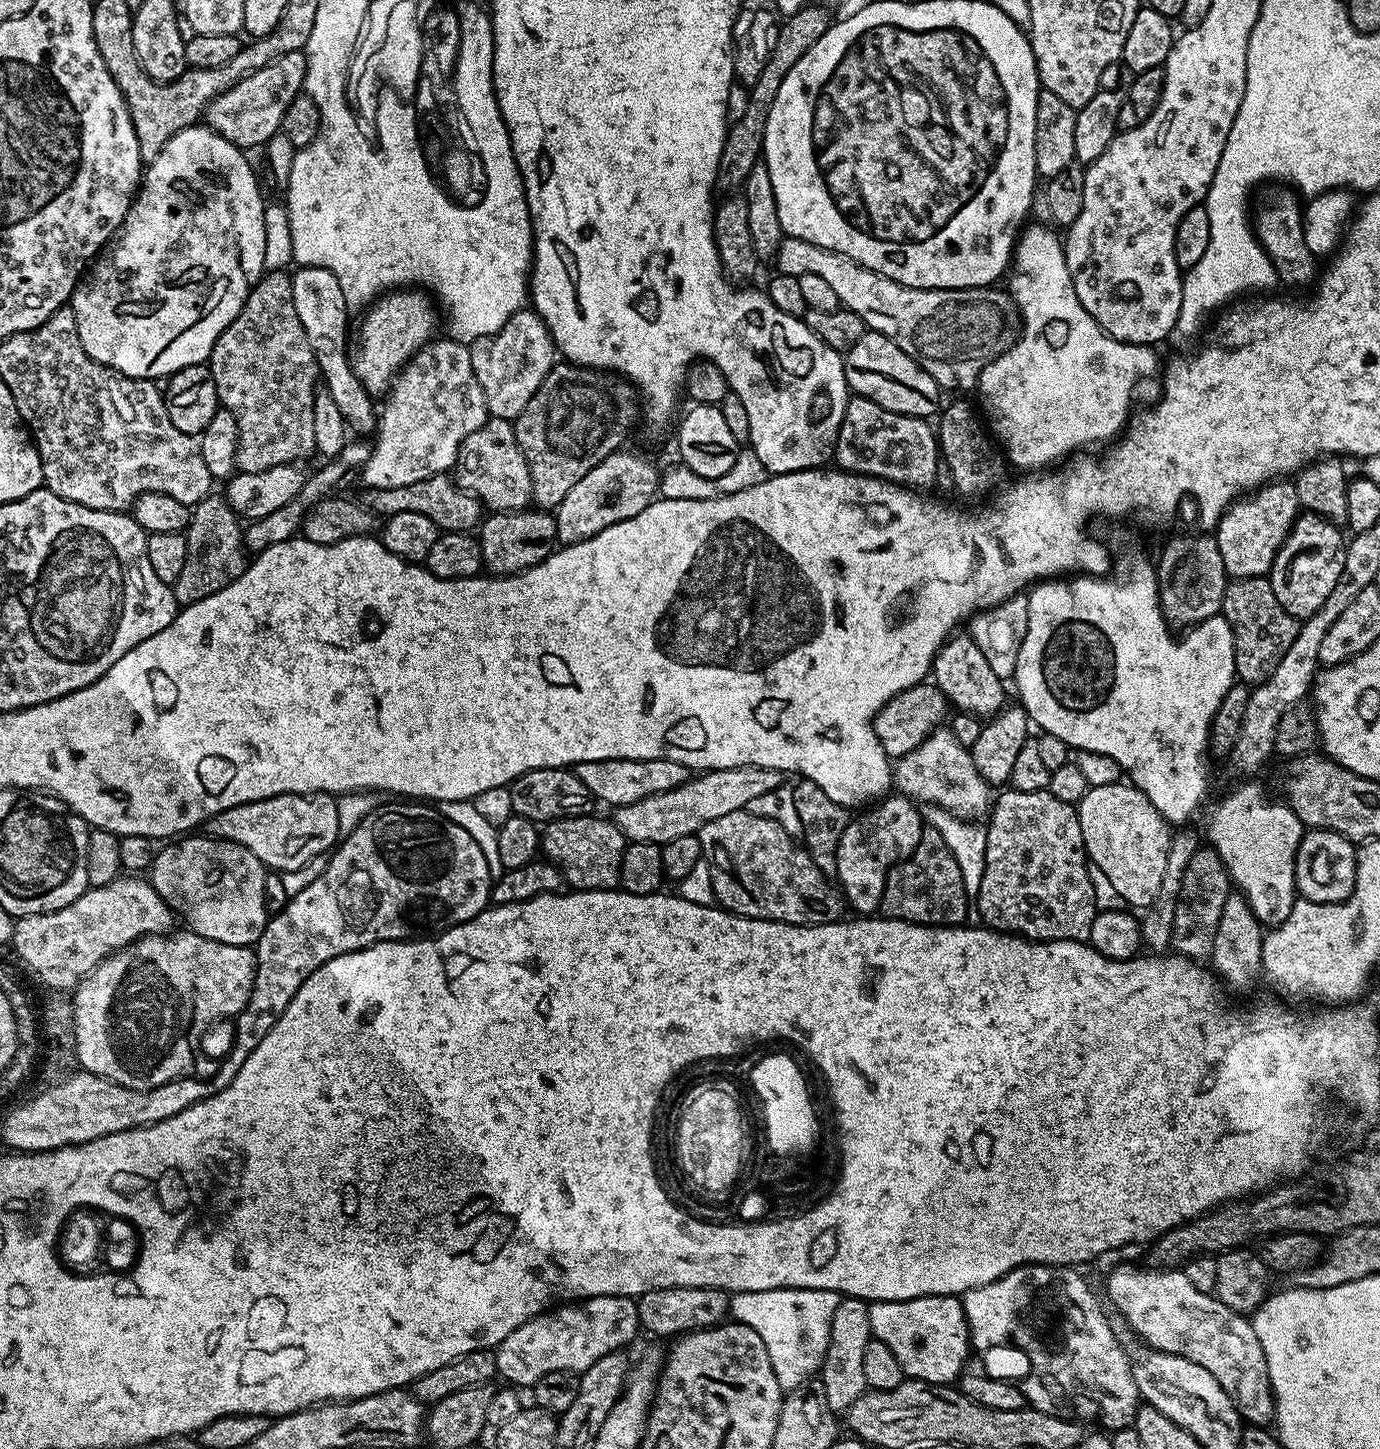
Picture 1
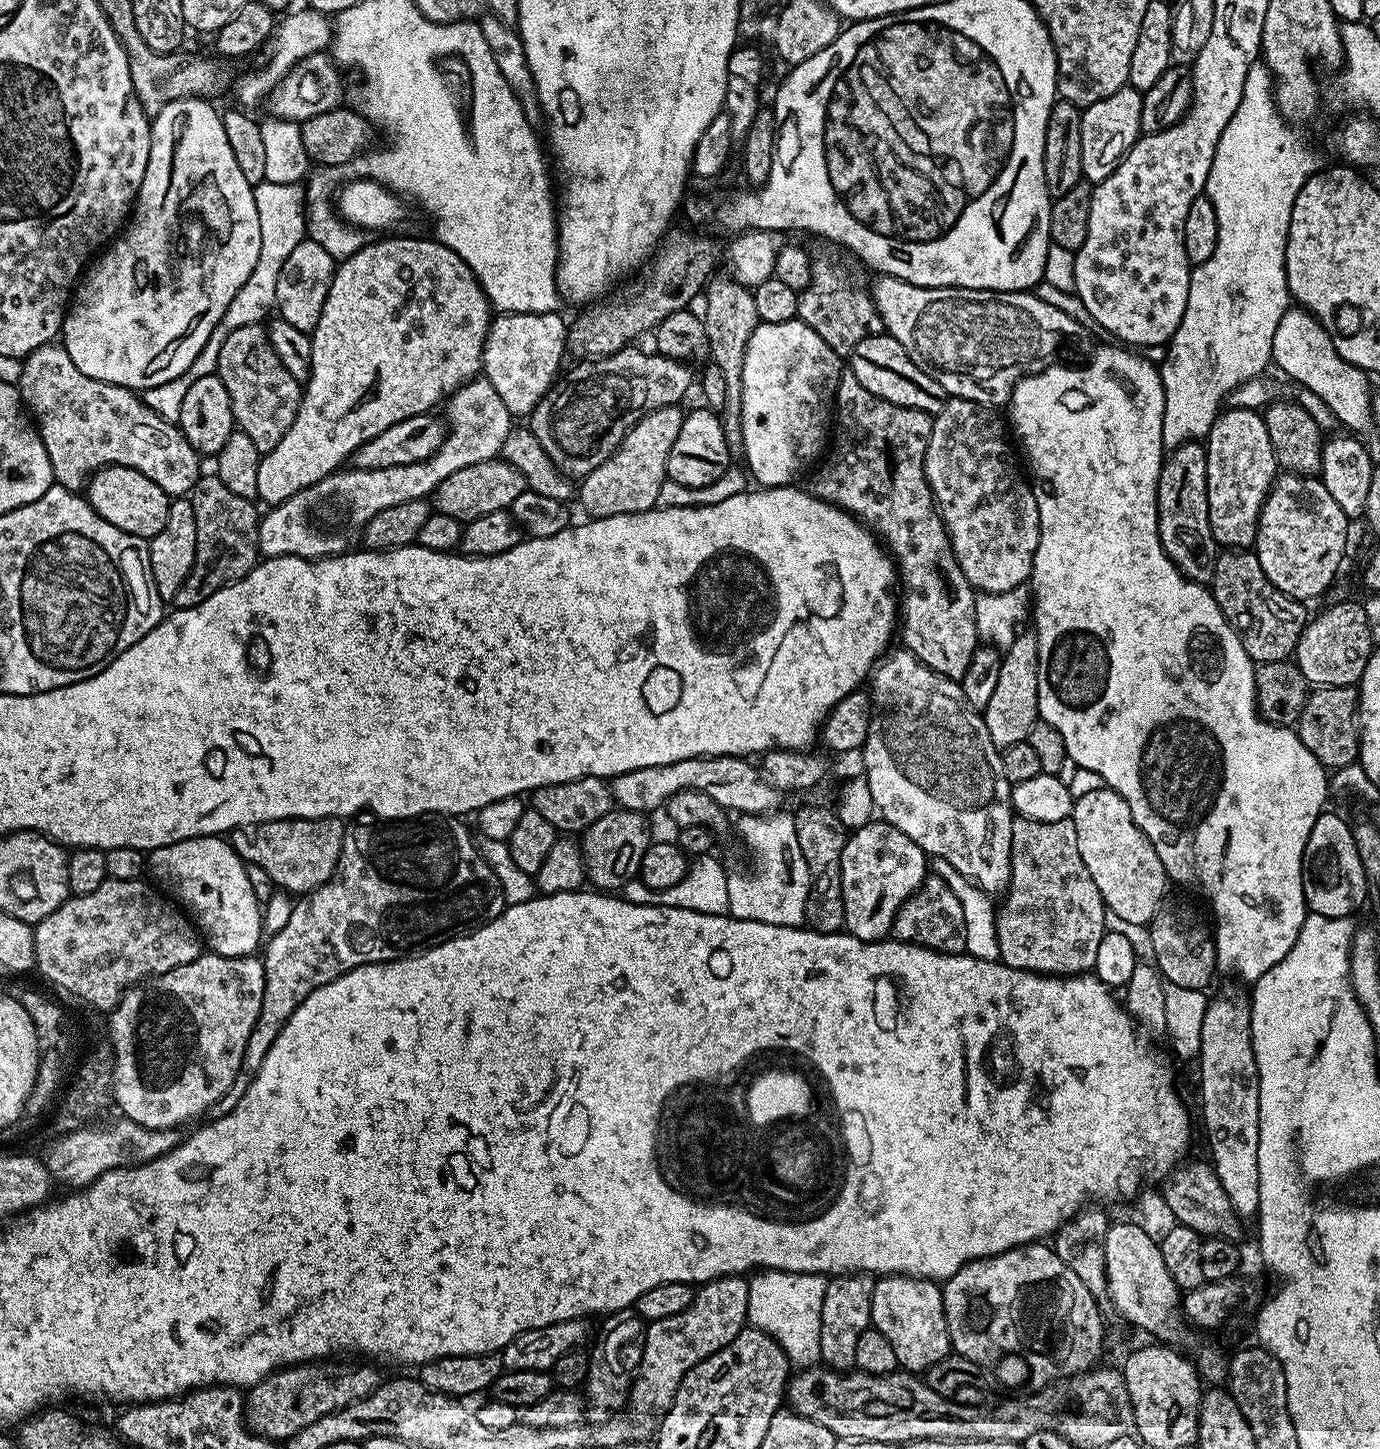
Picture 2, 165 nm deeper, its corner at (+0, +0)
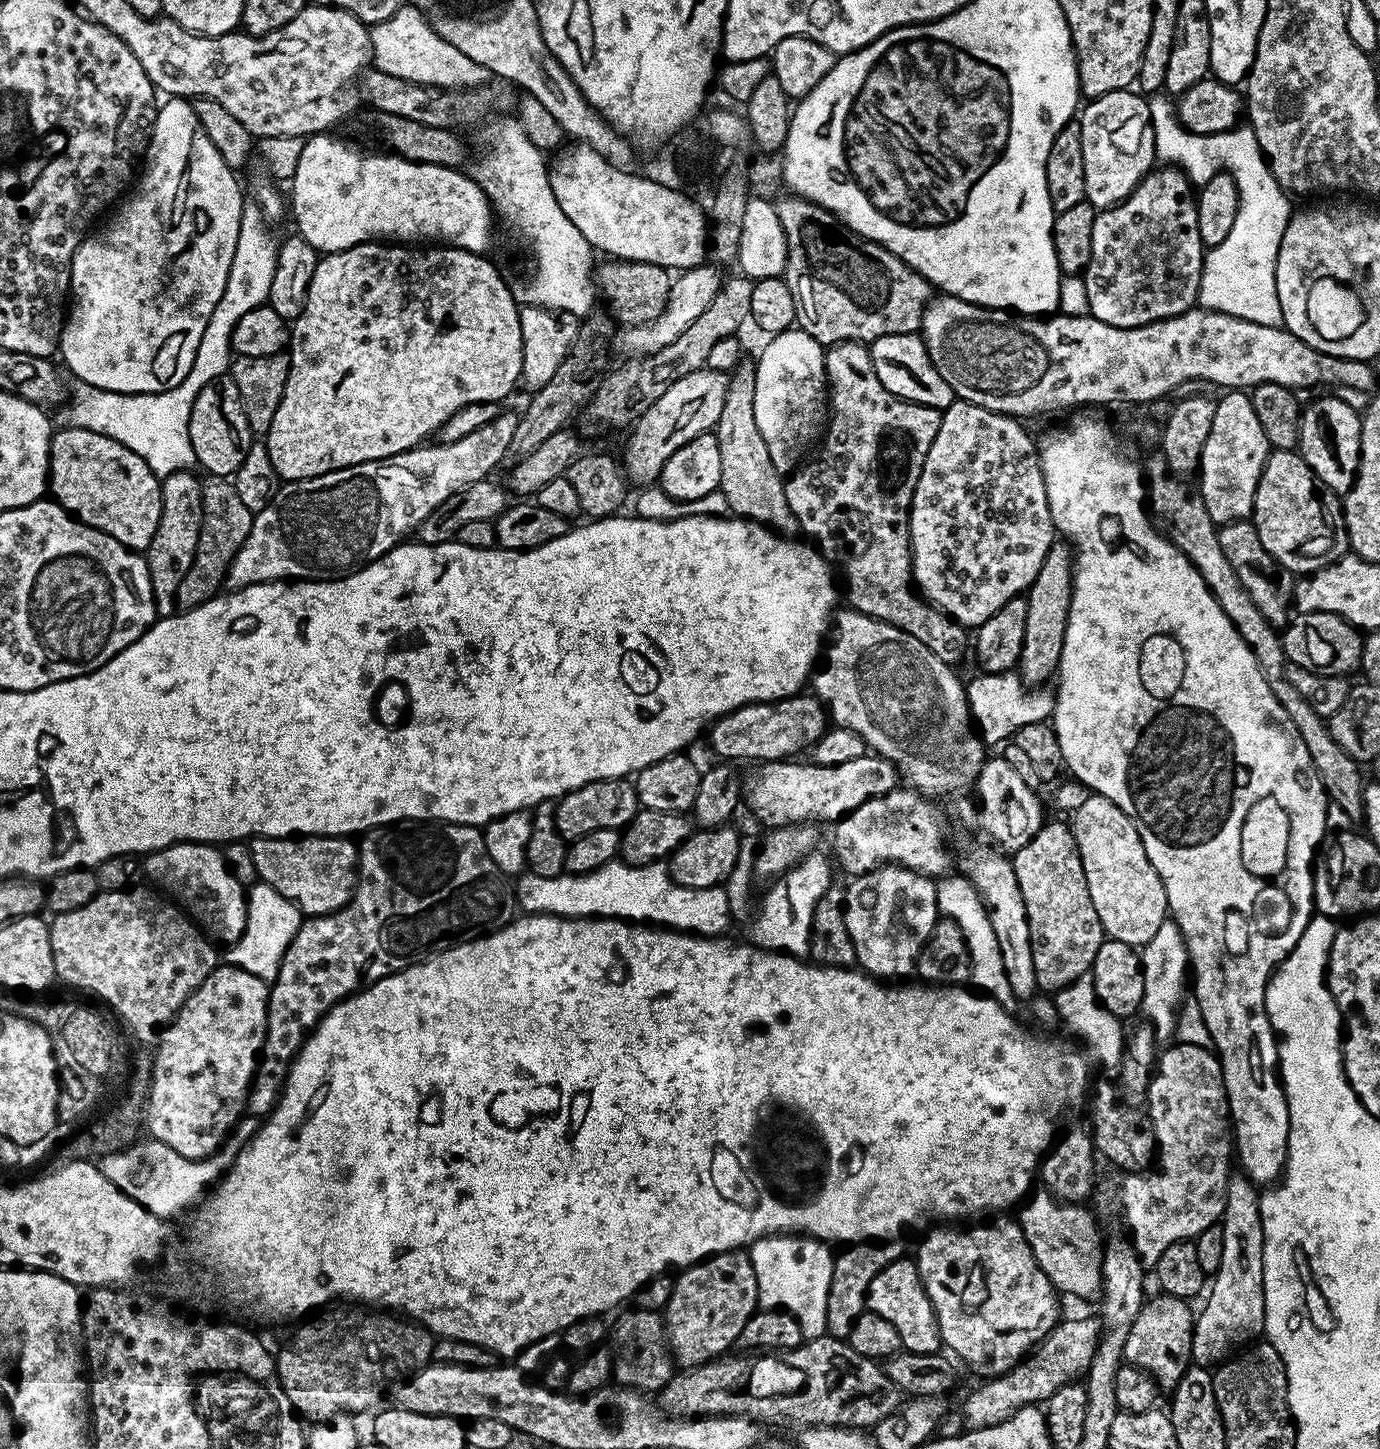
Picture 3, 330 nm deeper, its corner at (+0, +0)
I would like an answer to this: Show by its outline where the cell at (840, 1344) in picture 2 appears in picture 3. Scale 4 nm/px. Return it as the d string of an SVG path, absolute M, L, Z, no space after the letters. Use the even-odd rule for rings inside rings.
M893 1238L883 1242L861 1242L843 1249L844 1252L834 1259L834 1274L830 1278L830 1298L826 1298L827 1335L837 1340L847 1340L850 1330L854 1330L854 1322L866 1311L868 1287L890 1262L901 1259L905 1255L903 1239Z

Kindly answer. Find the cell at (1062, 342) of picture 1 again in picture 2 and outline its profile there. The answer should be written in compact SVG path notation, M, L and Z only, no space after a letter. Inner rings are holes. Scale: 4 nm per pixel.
M1112 344L1098 349L1089 358L1088 365L1085 368L1067 368L1066 365L1060 364L1061 362L1056 362L1045 368L1044 371L1039 372L1037 376L1023 376L1014 386L1012 399L1006 408L1011 431L1014 433L1018 444L1018 439L1020 439L1020 444L1024 447L1025 454L1028 455L1028 464L1032 467L1032 472L1030 471L1032 493L1036 496L1038 514L1040 515L1040 541L1038 542L1038 550L1034 554L1034 566L1030 577L1030 600L1034 605L1030 612L1030 620L1031 623L1036 623L1034 631L1038 638L1038 710L1040 711L1040 719L1046 721L1050 726L1054 726L1054 730L1058 730L1058 734L1062 734L1064 745L1068 751L1068 760L1071 763L1074 762L1073 765L1076 768L1085 768L1086 770L1092 770L1094 774L1100 774L1105 785L1114 789L1128 803L1130 814L1134 814L1134 822L1138 826L1138 830L1142 830L1142 834L1146 834L1146 838L1150 838L1154 850L1158 850L1158 858L1162 858L1162 866L1166 870L1169 881L1173 885L1181 884L1184 888L1197 888L1208 899L1208 904L1212 907L1213 917L1211 916L1211 919L1214 921L1217 969L1221 973L1229 972L1230 975L1237 976L1240 980L1258 980L1260 982L1264 980L1266 970L1270 970L1278 962L1282 962L1282 958L1286 958L1286 954L1290 954L1290 946L1294 946L1294 942L1298 938L1298 930L1302 930L1302 922L1306 915L1306 905L1304 903L1304 851L1306 850L1306 842L1310 838L1310 830L1314 830L1314 822L1320 817L1320 813L1325 811L1324 799L1329 799L1330 796L1328 791L1329 773L1318 762L1318 758L1314 758L1314 754L1310 754L1310 750L1306 750L1306 746L1302 746L1302 742L1296 737L1295 731L1291 727L1269 724L1267 720L1261 718L1260 713L1256 711L1256 683L1254 682L1256 670L1252 660L1246 654L1238 634L1222 614L1222 610L1218 606L1216 599L1212 597L1211 591L1205 585L1186 579L1176 569L1174 562L1170 562L1166 550L1162 550L1162 542L1158 538L1158 514L1156 513L1158 478L1166 455L1166 449L1162 442L1162 414L1164 413L1162 378L1160 377L1159 367L1155 363L1151 364L1150 361L1143 360L1140 356L1135 356L1132 353L1135 351L1129 350L1127 347Z

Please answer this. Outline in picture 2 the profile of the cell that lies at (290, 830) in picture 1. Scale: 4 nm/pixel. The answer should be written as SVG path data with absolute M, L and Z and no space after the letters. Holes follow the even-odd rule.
M339 816L267 820L235 828L230 834L233 850L245 864L262 866L277 889L289 894L307 894L322 886L334 874L344 841L346 824Z

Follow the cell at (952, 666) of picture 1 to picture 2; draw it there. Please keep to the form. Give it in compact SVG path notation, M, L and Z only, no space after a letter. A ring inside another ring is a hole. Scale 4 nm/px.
M850 370L841 371L834 401L831 447L819 467L811 473L810 491L818 499L843 508L879 537L883 547L894 557L902 588L904 584L904 596L902 592L898 604L898 636L904 639L903 647L914 653L930 670L959 682L978 647L975 624L977 593L954 558L948 532L936 510L936 499L926 482L924 459L932 433L932 421L933 417L927 412L898 406L870 394L870 390L866 390L866 386L862 386Z

